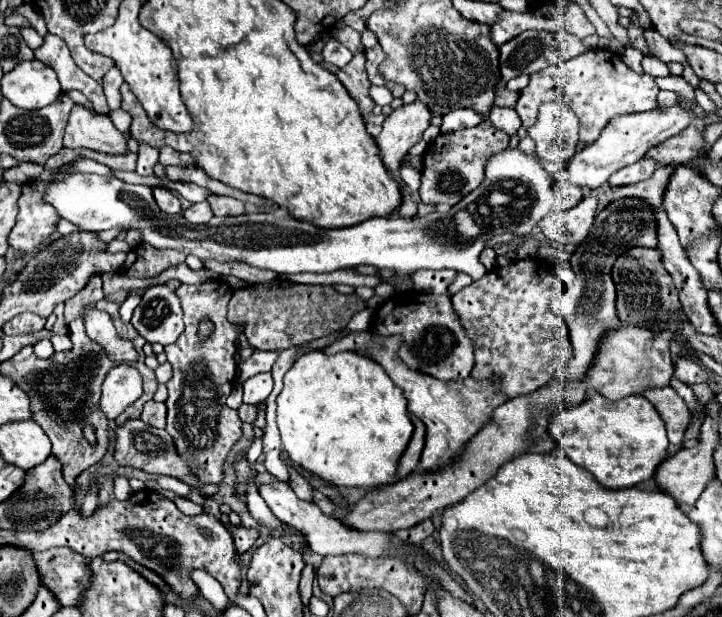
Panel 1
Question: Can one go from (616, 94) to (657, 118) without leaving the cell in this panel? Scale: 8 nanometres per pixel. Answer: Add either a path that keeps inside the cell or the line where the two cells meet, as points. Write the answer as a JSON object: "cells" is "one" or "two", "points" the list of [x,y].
{"cells":"two","points":[[602,132],[602,129],[608,124],[608,121],[612,120],[612,117],[614,117],[614,115],[633,113],[637,110],[652,110],[657,106]]}

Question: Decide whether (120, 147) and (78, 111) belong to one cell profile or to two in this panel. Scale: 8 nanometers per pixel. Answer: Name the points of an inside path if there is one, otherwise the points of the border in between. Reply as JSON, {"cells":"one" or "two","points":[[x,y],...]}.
{"cells":"one","points":[[114,144],[103,138]]}

